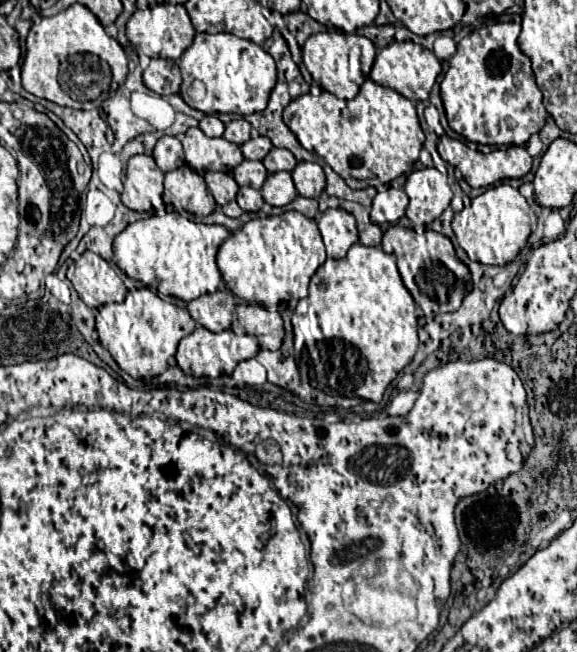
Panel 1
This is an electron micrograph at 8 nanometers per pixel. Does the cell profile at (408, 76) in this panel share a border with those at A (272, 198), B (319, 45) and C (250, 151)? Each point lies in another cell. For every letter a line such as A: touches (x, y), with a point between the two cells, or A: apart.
A: apart
B: touches (373, 63)
C: apart

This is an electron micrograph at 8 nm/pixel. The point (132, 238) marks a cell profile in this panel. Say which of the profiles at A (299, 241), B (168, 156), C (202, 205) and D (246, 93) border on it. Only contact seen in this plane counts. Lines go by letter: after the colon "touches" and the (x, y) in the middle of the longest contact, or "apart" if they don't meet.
A: touches (216, 254)
B: apart
C: touches (180, 212)
D: apart

